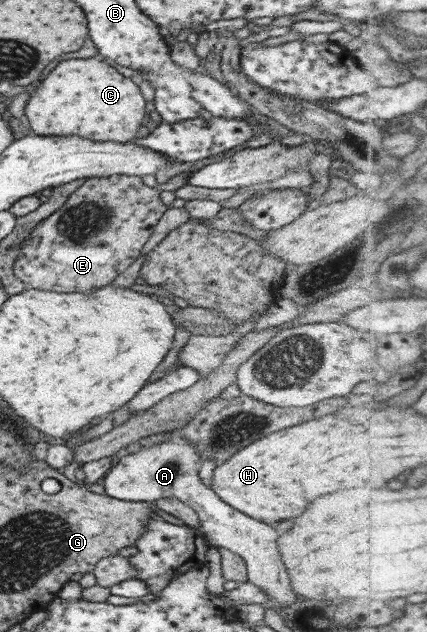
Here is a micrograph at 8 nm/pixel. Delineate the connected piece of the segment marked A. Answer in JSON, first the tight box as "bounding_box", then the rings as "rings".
{"bounding_box":[104,435,301,608],"rings":[[[172,435],[170,439],[162,441],[158,445],[151,447],[142,446],[140,451],[123,456],[116,463],[116,467],[112,467],[110,471],[104,473],[106,474],[106,477],[104,477],[104,489],[107,496],[121,501],[151,503],[164,498],[176,498],[184,502],[196,511],[196,515],[198,515],[198,519],[200,520],[199,532],[203,534],[207,543],[216,548],[224,547],[228,551],[240,555],[248,567],[247,581],[262,590],[270,598],[270,602],[274,602],[274,606],[278,608],[288,607],[299,601],[301,598],[295,593],[292,593],[292,589],[290,589],[290,579],[286,575],[287,569],[282,561],[279,547],[276,547],[276,537],[278,537],[276,531],[272,529],[270,524],[254,520],[242,513],[242,511],[238,511],[231,505],[220,500],[218,495],[211,488],[206,487],[198,476],[201,465],[202,461],[200,455],[198,455],[198,451],[196,451],[196,446],[184,436]]]}

